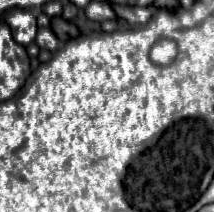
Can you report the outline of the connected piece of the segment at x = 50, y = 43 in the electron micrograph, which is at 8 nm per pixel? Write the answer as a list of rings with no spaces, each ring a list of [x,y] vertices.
[[[40,28],[38,30],[38,36],[36,36],[36,44],[40,46],[40,48],[46,48],[48,52],[56,52],[58,50],[58,46],[60,46],[60,42],[58,42],[58,38],[56,38],[56,34],[50,30],[50,28]]]

